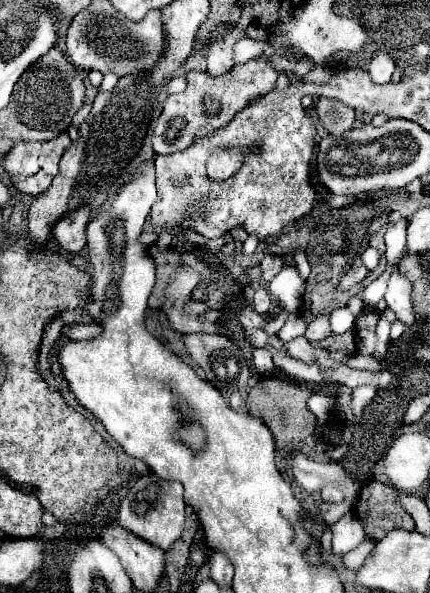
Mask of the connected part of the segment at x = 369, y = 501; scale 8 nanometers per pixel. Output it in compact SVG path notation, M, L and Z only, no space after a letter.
M374 481L374 483L370 483L370 485L366 485L364 489L362 489L362 493L360 493L360 499L362 499L362 503L358 503L358 507L354 509L356 511L356 515L366 523L366 535L370 537L370 539L382 539L388 531L392 531L392 529L398 529L398 527L404 527L406 531L414 531L414 521L412 521L412 517L404 511L404 507L396 501L396 495L398 495L398 491L394 489L394 487L390 487L390 485L386 485L386 483L378 483L378 481Z

